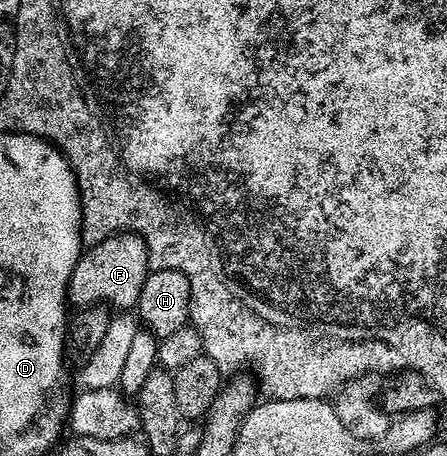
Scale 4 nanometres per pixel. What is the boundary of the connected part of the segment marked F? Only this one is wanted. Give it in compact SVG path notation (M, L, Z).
M133 231L109 235L104 241L87 246L79 255L78 264L76 269L72 269L72 277L66 290L69 306L74 309L94 309L99 305L110 309L133 308L151 270L150 254L142 238Z

